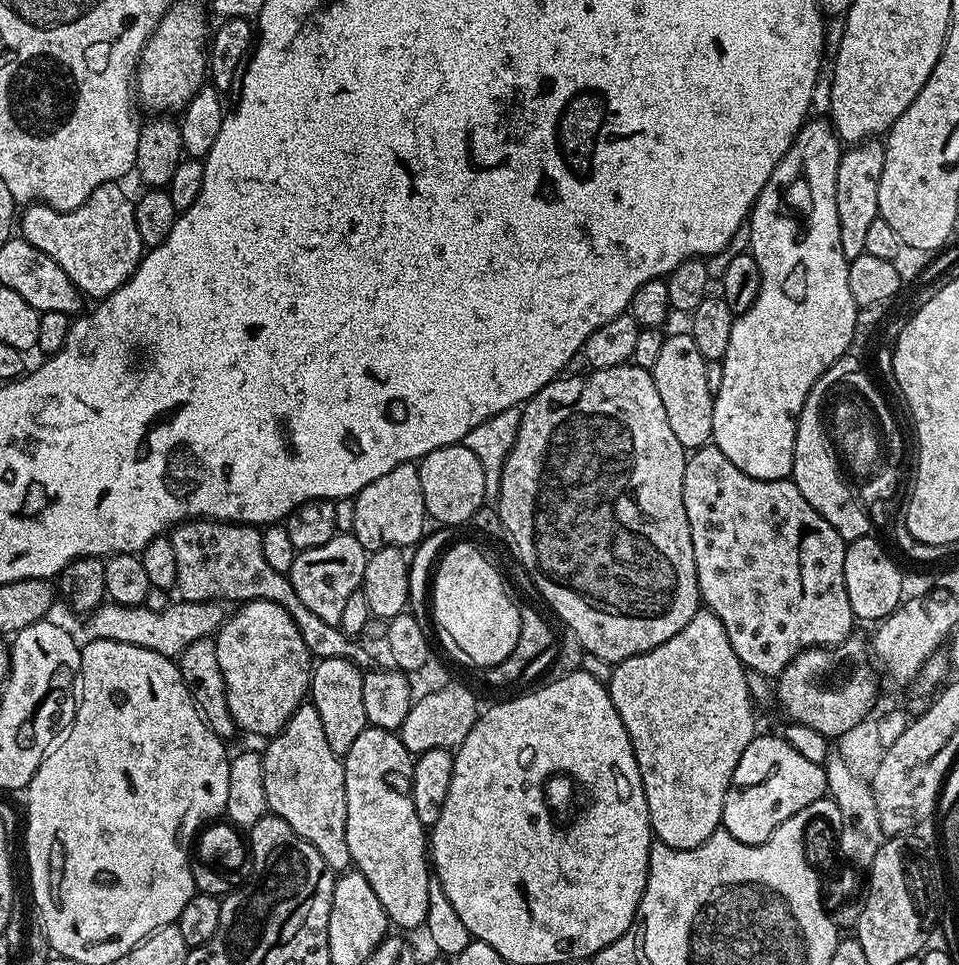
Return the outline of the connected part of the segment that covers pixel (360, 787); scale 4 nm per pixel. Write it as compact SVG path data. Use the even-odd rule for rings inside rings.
M366 727L362 734L354 741L354 746L350 746L348 753L342 758L344 761L344 805L346 806L346 846L350 846L350 858L355 871L370 882L370 890L378 897L378 902L382 902L382 910L386 910L389 921L400 928L424 928L426 922L426 906L430 902L430 890L428 882L430 879L430 840L426 835L426 825L418 822L418 810L414 810L414 798L412 797L412 765L414 763L413 753L406 750L406 746L401 742L396 732L388 732L384 728Z

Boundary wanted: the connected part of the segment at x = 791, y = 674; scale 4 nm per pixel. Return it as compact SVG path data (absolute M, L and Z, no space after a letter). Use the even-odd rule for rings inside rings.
M856 639L843 640L831 648L807 648L780 671L778 677L780 685L776 688L776 696L780 699L780 704L791 723L810 726L810 730L818 730L818 734L822 734L825 738L837 738L852 726L869 719L871 712L868 711L876 700L876 676L872 673L873 665L870 663L870 652L865 641L863 644Z

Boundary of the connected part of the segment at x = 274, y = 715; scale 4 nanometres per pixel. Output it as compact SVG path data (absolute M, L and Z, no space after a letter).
M250 600L239 605L240 608L236 613L229 615L224 623L220 626L220 631L216 633L214 639L218 646L218 666L222 666L222 678L226 682L226 702L230 706L230 714L234 718L237 729L253 732L256 736L264 736L263 738L271 738L277 736L286 726L286 722L298 710L298 706L305 703L306 697L310 692L312 683L312 669L314 667L314 657L310 654L310 650L306 646L306 642L302 638L302 634L298 630L298 626L294 622L294 618L285 608L278 606L278 602L270 602L269 600Z

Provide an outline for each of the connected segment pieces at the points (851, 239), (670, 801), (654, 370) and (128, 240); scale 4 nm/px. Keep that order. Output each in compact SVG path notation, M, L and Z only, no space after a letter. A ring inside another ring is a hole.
M879 139L862 140L845 147L838 162L836 201L838 202L838 234L842 238L842 254L849 260L858 258L866 250L866 233L870 222L880 215L878 182L882 178L884 145Z
M707 610L696 612L670 642L613 667L606 687L628 731L646 794L650 826L659 843L671 848L696 848L721 827L724 795L734 766L758 732L748 679L744 663L726 638L726 628Z
M692 335L667 336L662 342L662 351L658 362L650 369L654 386L662 397L662 406L666 410L666 422L670 422L670 431L678 437L678 442L686 450L703 448L712 439L714 426L714 394L706 383L708 361L698 354L698 346Z
M119 183L98 186L82 206L69 212L59 212L37 202L25 207L18 220L19 231L24 231L21 232L23 239L29 240L35 248L42 250L53 262L62 266L62 270L66 270L66 274L72 279L73 286L79 288L85 297L103 298L118 290L118 286L122 286L132 277L146 251L138 234L133 197L128 197L120 187Z

